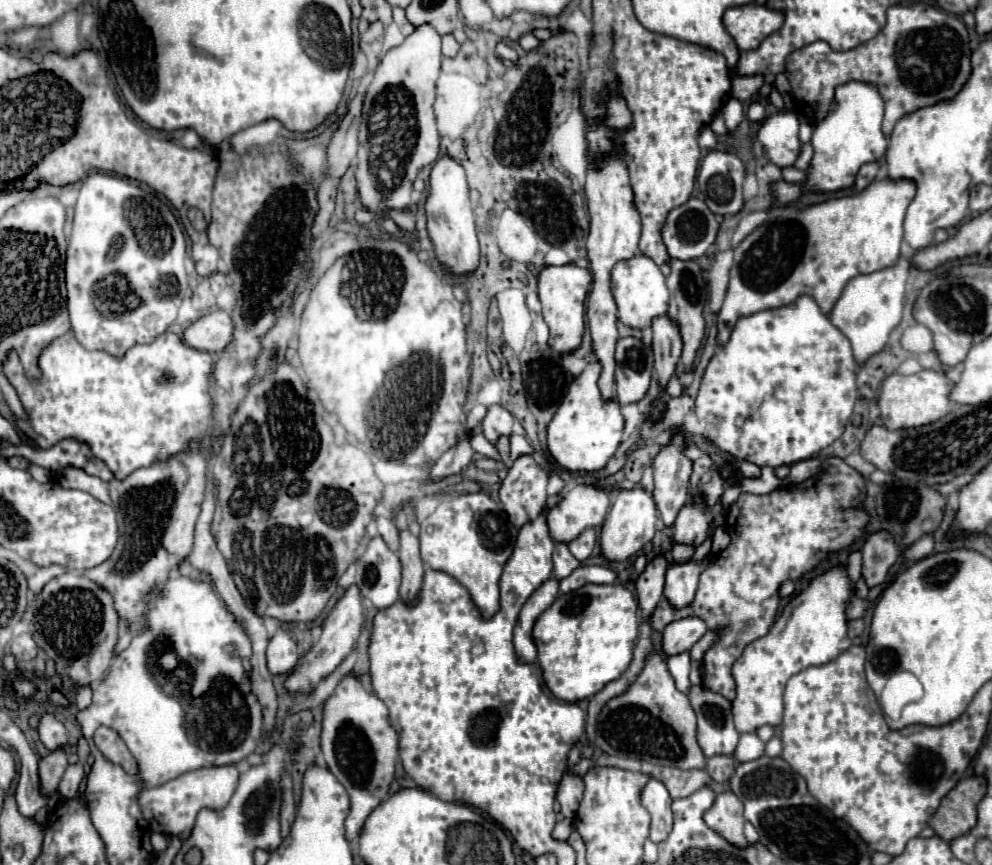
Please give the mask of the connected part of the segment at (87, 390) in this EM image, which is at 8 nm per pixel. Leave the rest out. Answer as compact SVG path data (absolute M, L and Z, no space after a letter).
M70 330L42 350L38 358L38 368L42 372L40 378L30 380L24 376L22 364L14 350L8 352L2 368L10 384L16 388L20 402L28 414L28 418L16 418L18 430L22 430L40 448L52 448L64 438L84 442L118 480L124 480L136 468L164 462L184 452L190 442L202 442L210 436L212 398L208 390L214 370L214 358L208 352L186 346L184 340L172 332L160 334L152 344L138 344L130 348L122 358L116 358L102 350L82 348L82 344L74 338L74 332Z

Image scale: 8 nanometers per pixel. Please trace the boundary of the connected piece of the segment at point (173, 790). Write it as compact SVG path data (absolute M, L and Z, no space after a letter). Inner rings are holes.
M220 766L220 768L200 768L188 774L182 774L170 782L166 782L160 788L150 788L140 792L140 806L148 818L156 824L156 832L166 832L174 834L180 840L186 840L194 828L196 816L202 808L208 810L222 810L228 802L230 796L234 794L238 782L238 770L236 766Z

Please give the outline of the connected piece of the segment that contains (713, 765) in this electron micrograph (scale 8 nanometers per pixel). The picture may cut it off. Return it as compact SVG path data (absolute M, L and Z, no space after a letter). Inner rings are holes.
M712 756L712 758L708 758L706 772L716 782L728 782L728 778L734 774L734 770L736 770L736 762L734 762L732 756Z

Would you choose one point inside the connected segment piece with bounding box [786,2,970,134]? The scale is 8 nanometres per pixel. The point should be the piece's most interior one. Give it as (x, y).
(921, 56)

